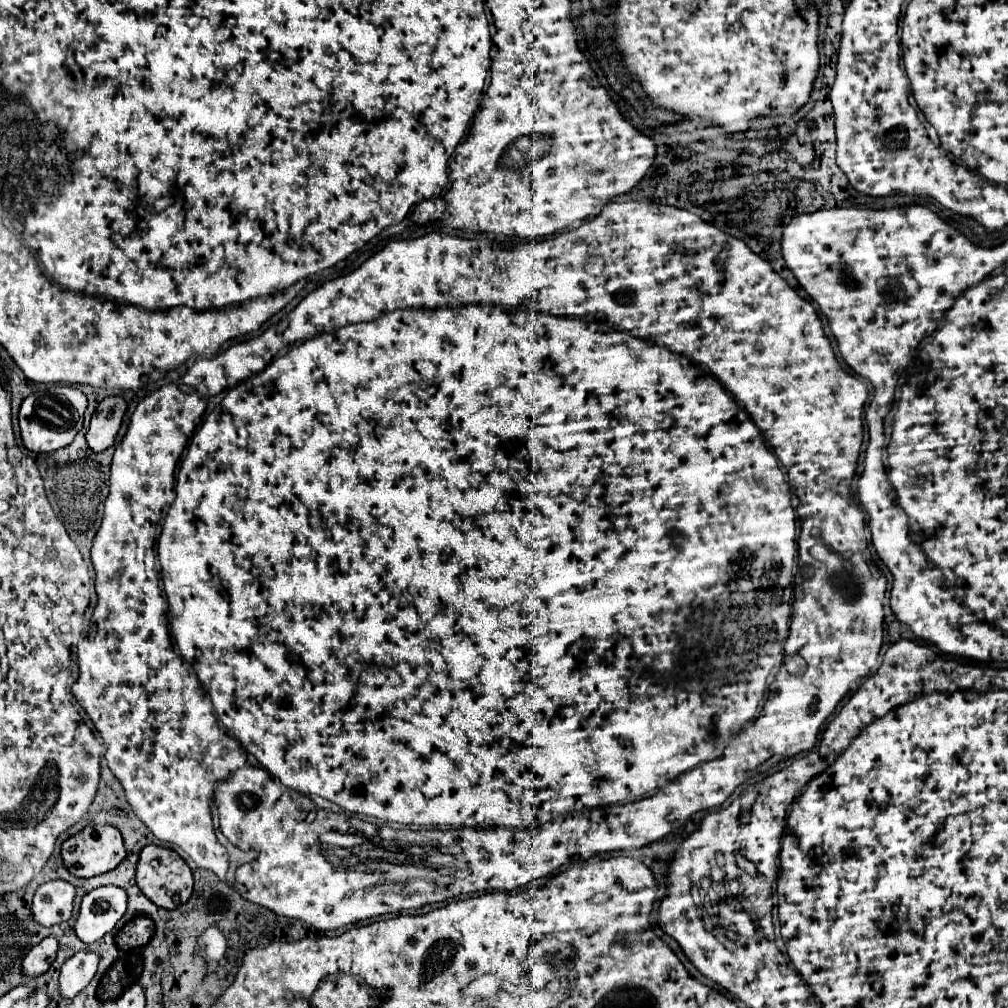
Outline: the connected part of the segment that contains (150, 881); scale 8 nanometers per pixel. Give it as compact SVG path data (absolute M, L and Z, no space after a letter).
M146 845L136 865L136 885L158 907L176 909L178 905L186 903L188 897L192 895L194 879L192 879L190 867L184 863L184 859L176 851L160 847L160 845Z

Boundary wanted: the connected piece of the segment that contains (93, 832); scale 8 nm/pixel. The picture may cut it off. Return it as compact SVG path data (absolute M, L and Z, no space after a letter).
M90 825L62 843L66 869L84 879L112 871L124 855L122 835L112 825Z

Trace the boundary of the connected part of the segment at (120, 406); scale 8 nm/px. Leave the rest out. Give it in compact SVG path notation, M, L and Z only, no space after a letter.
M106 397L104 401L98 403L90 421L90 429L86 433L88 447L94 453L102 453L114 443L118 429L122 425L124 411L126 411L126 401L122 397Z

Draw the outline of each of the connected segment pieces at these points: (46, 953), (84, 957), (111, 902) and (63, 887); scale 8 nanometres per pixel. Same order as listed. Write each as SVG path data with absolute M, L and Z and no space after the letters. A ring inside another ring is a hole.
M48 937L48 939L42 939L42 943L38 943L36 947L32 947L28 951L28 955L24 957L24 963L22 963L22 973L28 975L28 977L38 977L42 975L54 961L56 957L56 951L58 951L58 943L56 939Z
M80 951L70 957L60 969L60 995L64 999L74 999L96 975L98 969L98 955Z
M98 887L82 897L80 913L74 925L74 933L84 943L94 943L110 933L116 921L124 915L128 895L120 887Z
M48 881L34 893L32 919L44 927L64 923L72 917L76 889L66 881Z

